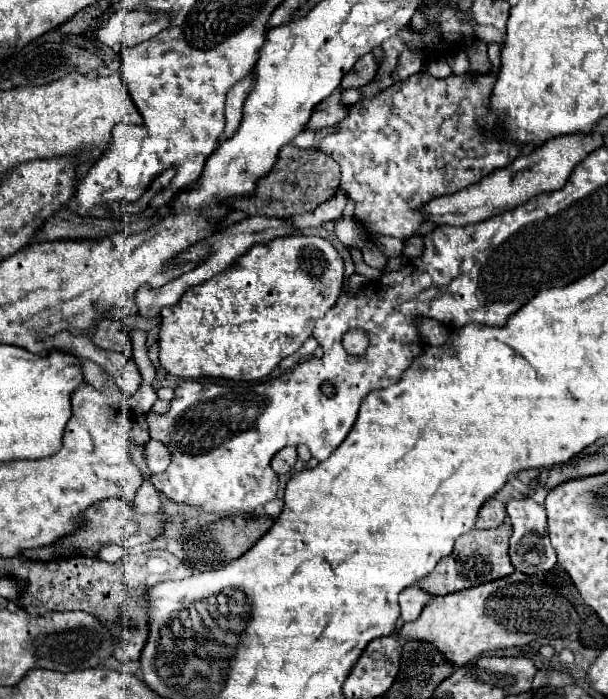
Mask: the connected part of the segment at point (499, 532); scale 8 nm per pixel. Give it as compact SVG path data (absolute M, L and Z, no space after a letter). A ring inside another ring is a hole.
M504 523L498 529L488 529L488 531L474 529L470 533L464 533L462 537L456 539L454 551L448 557L444 557L436 565L436 569L420 581L420 587L432 595L448 595L454 591L462 591L474 585L482 585L488 581L508 577L510 573L514 573L514 567L508 557L510 533L512 533L512 527L508 523Z

